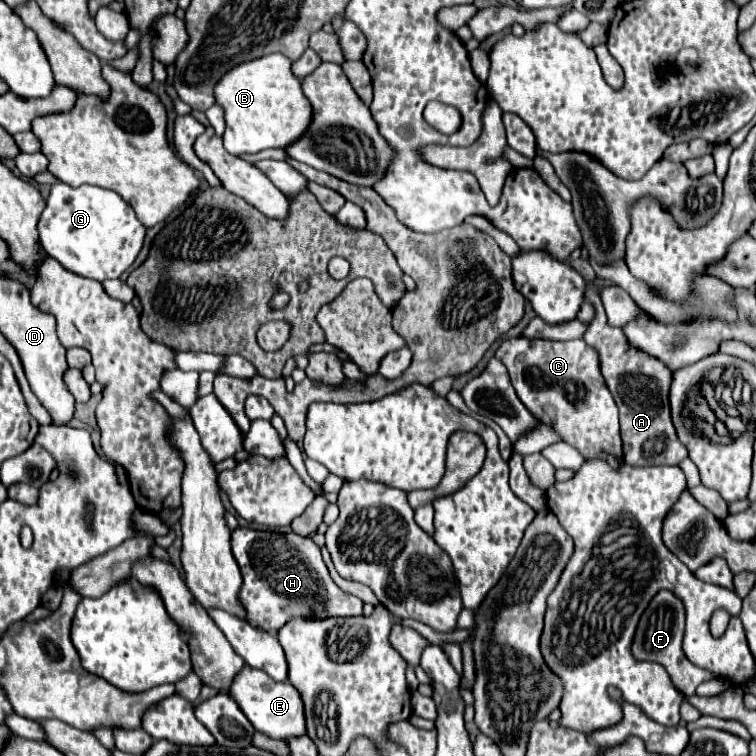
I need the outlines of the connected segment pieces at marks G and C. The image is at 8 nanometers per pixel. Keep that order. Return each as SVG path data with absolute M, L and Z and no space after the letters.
M58 182L52 186L38 222L38 232L40 244L50 258L58 260L72 274L102 282L106 278L120 278L132 266L142 248L146 228L138 222L132 208L112 190L98 186L72 188Z
M518 336L504 340L494 356L508 368L518 398L540 422L548 422L586 460L604 458L612 468L620 468L618 408L600 374L598 354L592 346L584 340L552 342Z

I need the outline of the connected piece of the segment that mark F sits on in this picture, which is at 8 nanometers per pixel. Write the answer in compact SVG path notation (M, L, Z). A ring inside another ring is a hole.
M660 590L652 598L652 602L644 610L644 614L642 614L642 618L636 626L636 634L634 634L634 640L632 640L632 654L634 654L636 660L662 664L666 668L666 672L670 674L670 680L672 680L676 690L680 690L682 694L694 694L698 684L714 678L714 674L704 670L704 668L694 666L684 656L682 638L684 638L684 606L672 592Z

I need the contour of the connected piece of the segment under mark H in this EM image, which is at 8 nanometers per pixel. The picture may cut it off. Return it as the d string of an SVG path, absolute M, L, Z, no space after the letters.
M236 528L232 552L244 580L240 604L246 610L246 620L258 630L278 632L292 618L344 618L362 614L362 600L342 592L334 584L320 556L320 548L306 536Z

